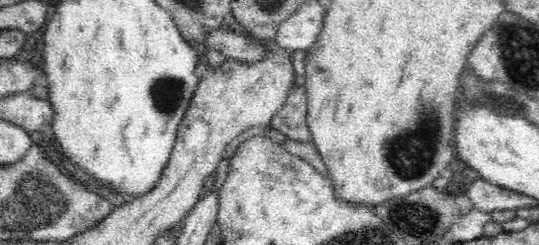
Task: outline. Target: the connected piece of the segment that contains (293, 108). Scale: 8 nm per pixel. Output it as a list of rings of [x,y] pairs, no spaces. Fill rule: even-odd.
[[[302,82],[293,85],[281,110],[271,119],[270,127],[298,142],[311,140],[307,124],[307,95]]]

